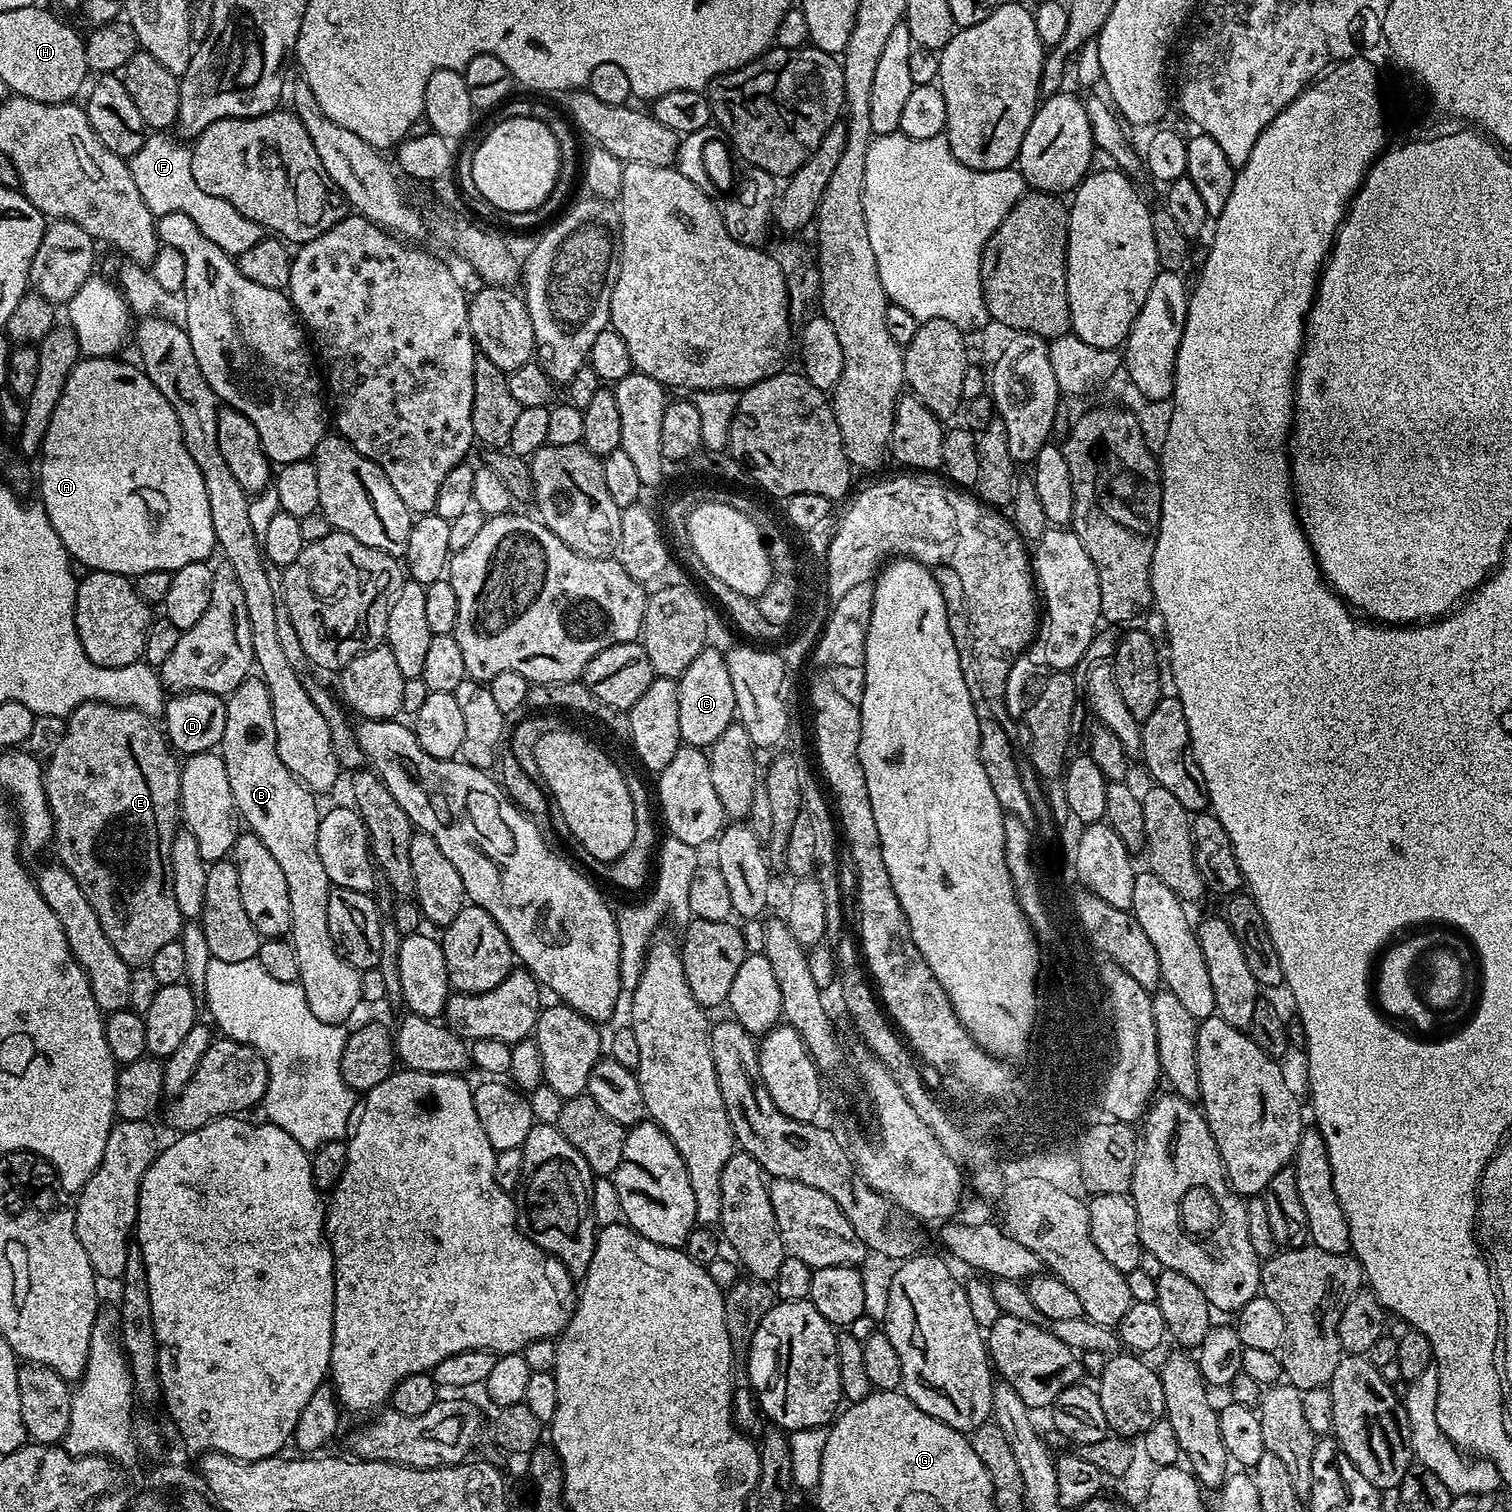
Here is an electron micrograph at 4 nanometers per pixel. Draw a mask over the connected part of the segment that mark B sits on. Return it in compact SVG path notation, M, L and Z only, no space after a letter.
M259 678L244 680L235 688L226 700L226 730L220 739L219 751L224 757L226 774L230 774L230 790L234 794L237 813L248 823L247 827L274 854L282 874L286 874L286 886L290 886L290 914L292 931L290 939L294 954L298 954L299 986L306 994L310 1014L327 1024L343 1025L344 1020L352 1016L352 1011L362 1004L360 992L361 969L347 964L336 944L330 938L328 925L328 894L330 885L326 869L322 867L322 858L318 858L316 839L322 815L316 809L317 797L305 788L295 776L286 770L282 758L278 758L276 735L274 734L274 714L270 706L270 690Z

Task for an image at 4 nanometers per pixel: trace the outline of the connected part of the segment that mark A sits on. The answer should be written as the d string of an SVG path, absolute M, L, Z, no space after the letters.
M84 358L69 374L66 390L62 390L62 398L58 398L58 406L54 406L54 414L46 430L44 445L38 453L38 461L40 460L39 503L46 510L46 518L50 518L50 526L54 526L54 534L62 538L62 546L66 546L68 555L77 565L85 564L85 569L93 572L113 572L129 578L141 576L150 570L174 573L182 566L190 566L199 560L207 561L208 555L217 551L210 522L210 498L206 498L206 482L202 482L202 470L194 466L194 458L190 458L190 450L186 450L182 426L178 422L178 414L174 414L174 406L170 406L170 402L162 398L162 390L158 390L158 386L150 382L143 367L135 363L134 365L127 364L126 361L120 359Z

